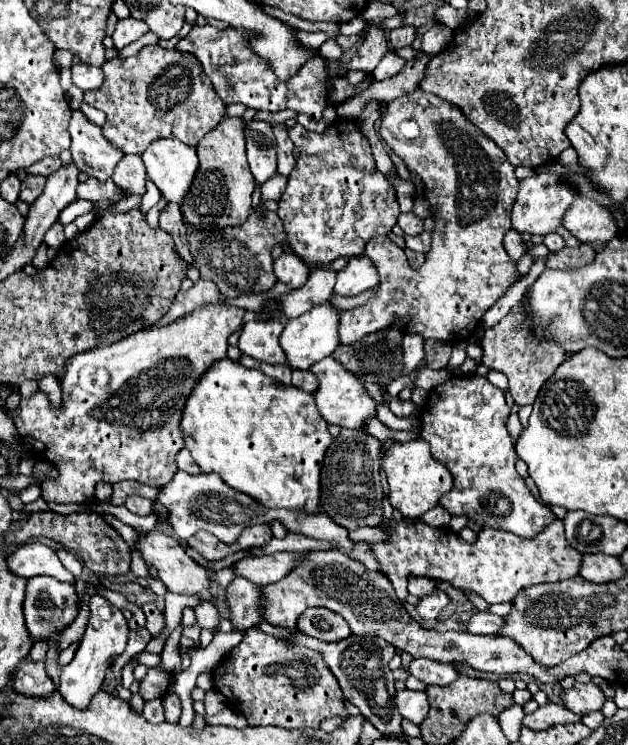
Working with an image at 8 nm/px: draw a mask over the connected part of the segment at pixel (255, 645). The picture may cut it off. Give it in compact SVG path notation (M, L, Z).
M252 627L246 631L244 639L224 657L224 661L218 665L218 671L214 675L216 689L228 699L228 705L242 713L248 721L248 725L278 725L284 729L318 729L324 719L330 717L348 717L348 711L344 707L344 695L338 687L338 681L334 679L332 671L326 667L324 659L310 651L308 647L284 643L280 639L274 639L260 629Z

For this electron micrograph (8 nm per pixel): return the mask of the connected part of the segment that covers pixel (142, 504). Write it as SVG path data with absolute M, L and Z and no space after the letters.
M128 495L128 499L126 499L126 509L128 511L132 511L132 513L136 513L136 515L150 515L150 505L152 505L152 501L150 499L144 499L144 497L140 497L140 495Z

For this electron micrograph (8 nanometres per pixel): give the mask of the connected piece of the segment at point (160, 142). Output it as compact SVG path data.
M156 139L140 155L146 173L160 193L174 203L180 203L198 171L198 155L194 147L186 147L178 139Z

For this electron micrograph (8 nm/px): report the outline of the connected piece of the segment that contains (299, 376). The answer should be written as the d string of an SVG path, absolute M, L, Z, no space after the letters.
M292 371L292 383L308 393L314 393L314 387L318 387L318 379L310 371Z

